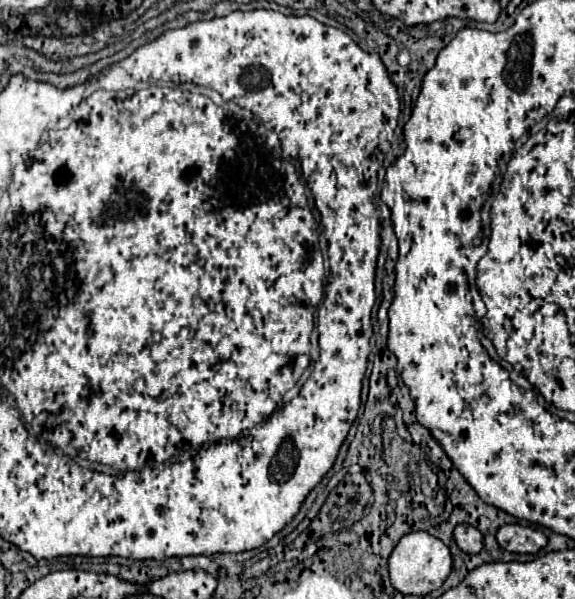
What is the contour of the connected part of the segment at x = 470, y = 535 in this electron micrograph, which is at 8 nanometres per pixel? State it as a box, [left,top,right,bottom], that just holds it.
[454,525,484,555]

